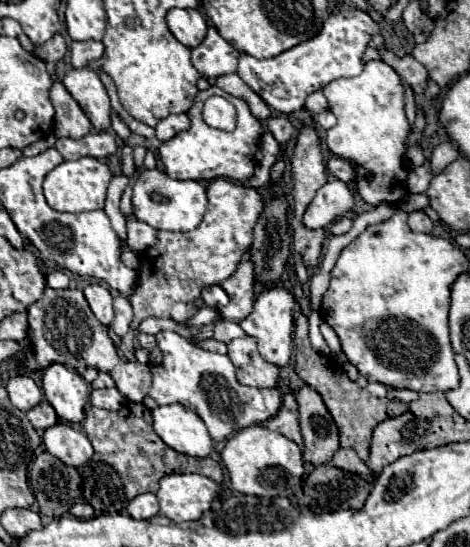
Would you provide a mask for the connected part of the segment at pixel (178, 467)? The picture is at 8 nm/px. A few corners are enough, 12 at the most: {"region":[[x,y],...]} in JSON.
{"region":[[144,404],[84,408],[84,500],[116,514],[158,480],[216,460],[168,448]]}

